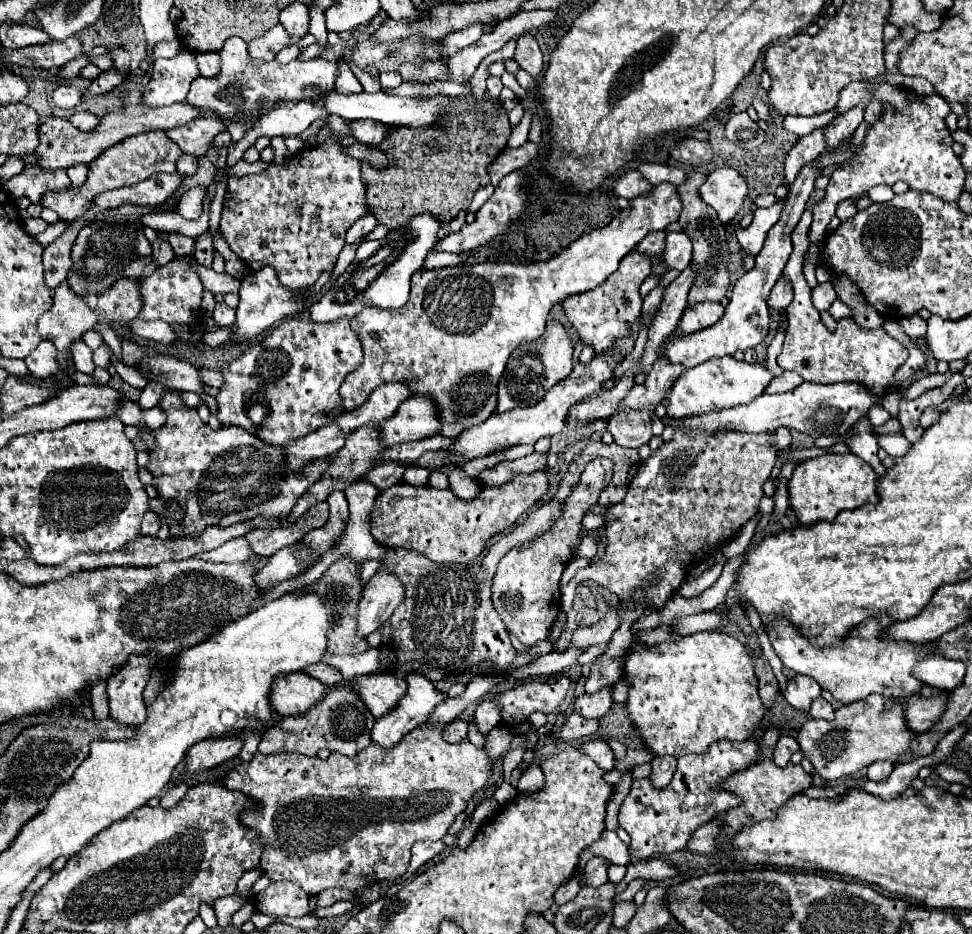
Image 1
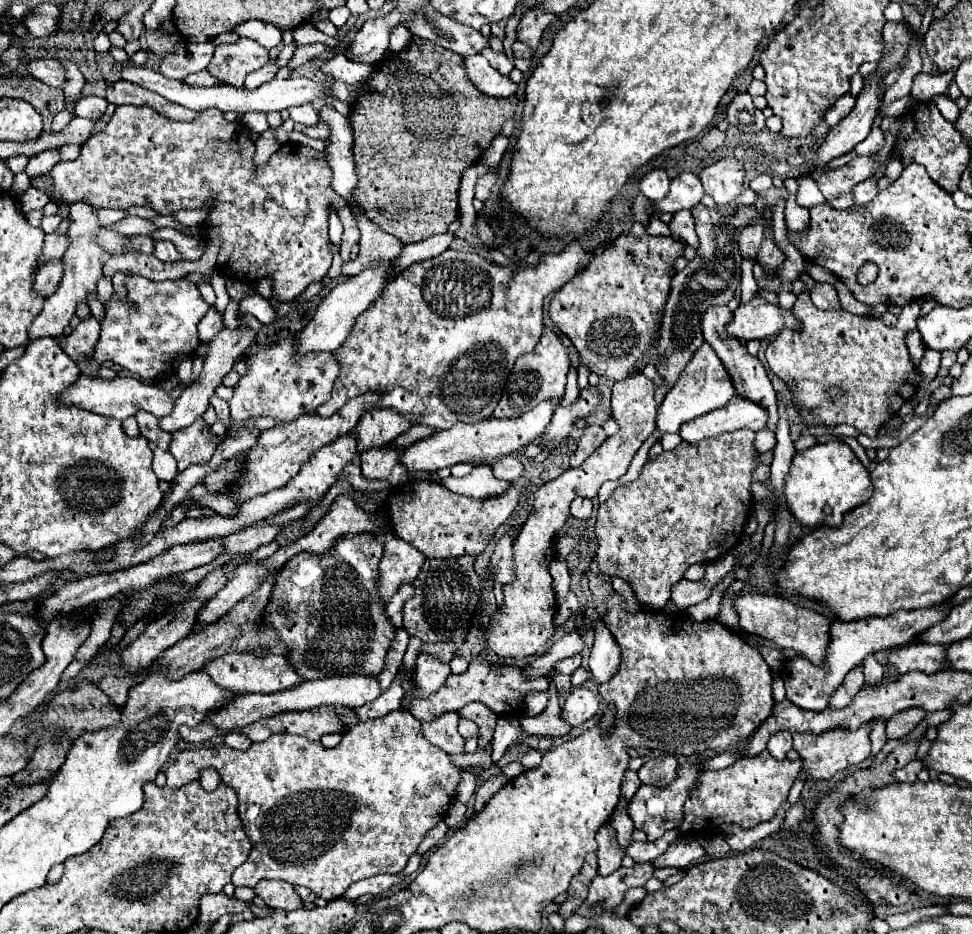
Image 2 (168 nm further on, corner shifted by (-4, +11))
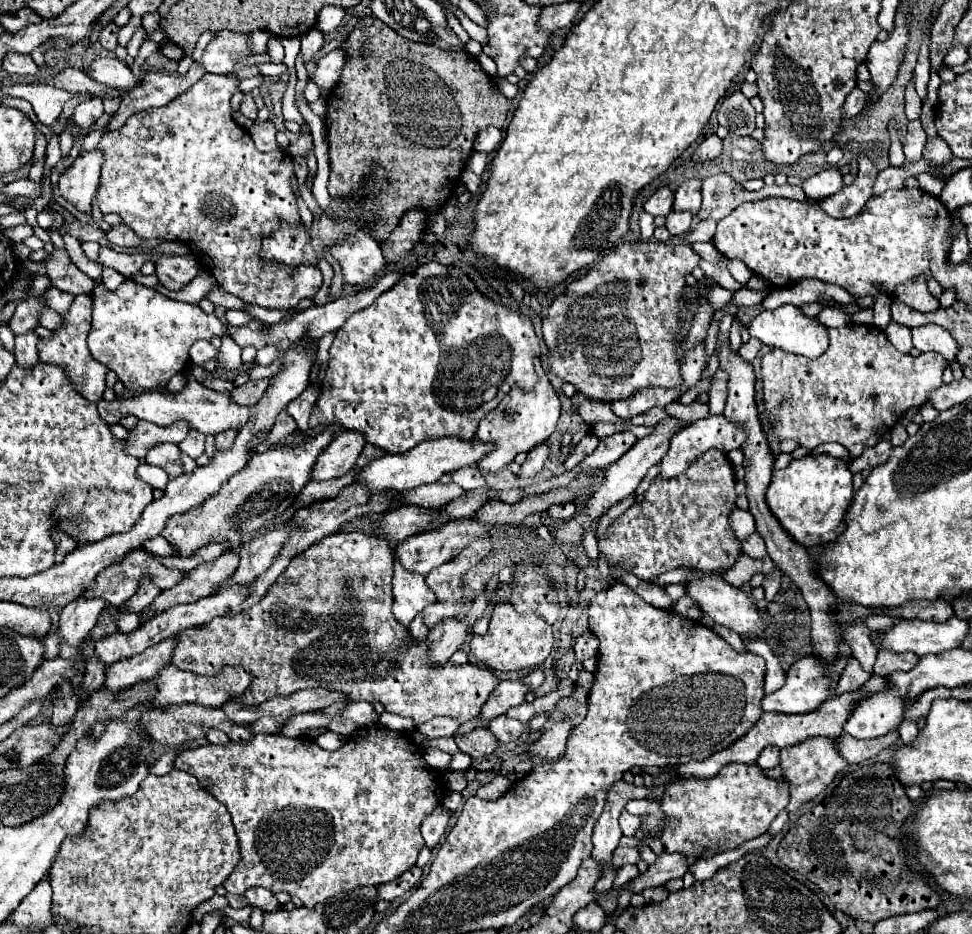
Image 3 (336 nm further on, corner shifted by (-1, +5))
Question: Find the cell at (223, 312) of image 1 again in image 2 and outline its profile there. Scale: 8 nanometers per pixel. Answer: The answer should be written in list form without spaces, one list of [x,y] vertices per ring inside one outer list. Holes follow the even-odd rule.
[[[215,305],[207,311],[207,315],[203,317],[203,321],[199,323],[199,339],[201,339],[201,343],[209,343],[211,341],[211,337],[213,337],[213,333],[217,331],[217,329],[221,329],[223,327],[223,315],[215,309]]]

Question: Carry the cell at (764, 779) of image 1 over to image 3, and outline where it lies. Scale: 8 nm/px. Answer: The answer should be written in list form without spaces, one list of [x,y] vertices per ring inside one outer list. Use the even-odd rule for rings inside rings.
[[[730,763],[704,781],[670,781],[660,799],[662,813],[666,815],[666,825],[662,827],[660,837],[666,851],[678,851],[700,859],[736,849],[742,843],[764,835],[774,817],[786,809],[788,791],[782,779],[768,779],[760,771],[758,765],[746,767],[742,763]]]

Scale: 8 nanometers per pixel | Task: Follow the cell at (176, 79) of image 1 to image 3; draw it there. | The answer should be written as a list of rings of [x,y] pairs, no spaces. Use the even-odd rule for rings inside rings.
[[[224,29],[224,31],[218,31],[216,37],[208,43],[200,63],[210,73],[228,75],[236,71],[234,67],[236,57],[250,57],[250,55],[254,53],[248,47],[248,35]]]

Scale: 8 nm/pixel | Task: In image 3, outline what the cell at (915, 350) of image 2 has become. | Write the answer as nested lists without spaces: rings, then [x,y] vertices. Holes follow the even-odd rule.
[[[890,323],[886,329],[884,329],[886,337],[890,339],[890,343],[902,351],[902,353],[908,353],[914,345],[912,345],[912,339],[910,339],[910,329],[908,327],[902,327],[898,323]]]

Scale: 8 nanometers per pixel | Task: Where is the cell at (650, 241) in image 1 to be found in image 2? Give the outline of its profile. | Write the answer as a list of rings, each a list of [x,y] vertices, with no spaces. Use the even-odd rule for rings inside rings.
[[[651,217],[649,219],[649,223],[645,227],[645,233],[649,233],[649,235],[671,235],[669,225],[663,223],[659,217]]]

